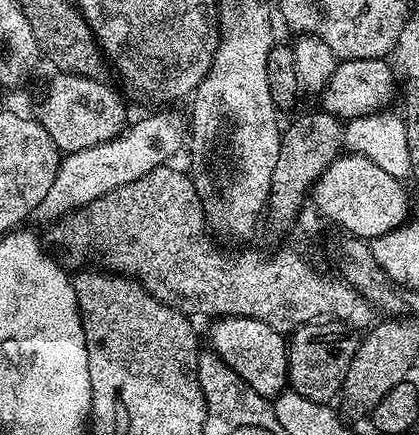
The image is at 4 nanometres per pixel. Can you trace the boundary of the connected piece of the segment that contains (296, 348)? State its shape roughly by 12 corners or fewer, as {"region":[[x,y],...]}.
{"region":[[318,320],[287,338],[288,389],[332,403],[358,335]]}

